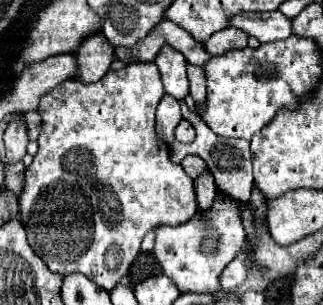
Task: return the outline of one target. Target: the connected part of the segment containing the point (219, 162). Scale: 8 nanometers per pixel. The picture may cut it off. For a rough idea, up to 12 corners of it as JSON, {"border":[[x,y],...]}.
{"border":[[179,104],[196,129],[190,145],[170,145],[172,163],[186,155],[206,161],[216,187],[248,201],[252,189],[250,143],[216,135]]}

